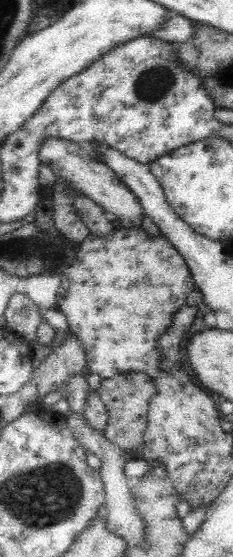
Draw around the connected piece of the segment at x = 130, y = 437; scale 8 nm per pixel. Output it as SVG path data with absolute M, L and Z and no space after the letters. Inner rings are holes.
M123 372L111 378L102 378L95 392L106 406L108 420L104 435L108 442L115 444L123 453L137 451L143 445L147 430L148 404L156 394L156 386L151 377L142 372Z

